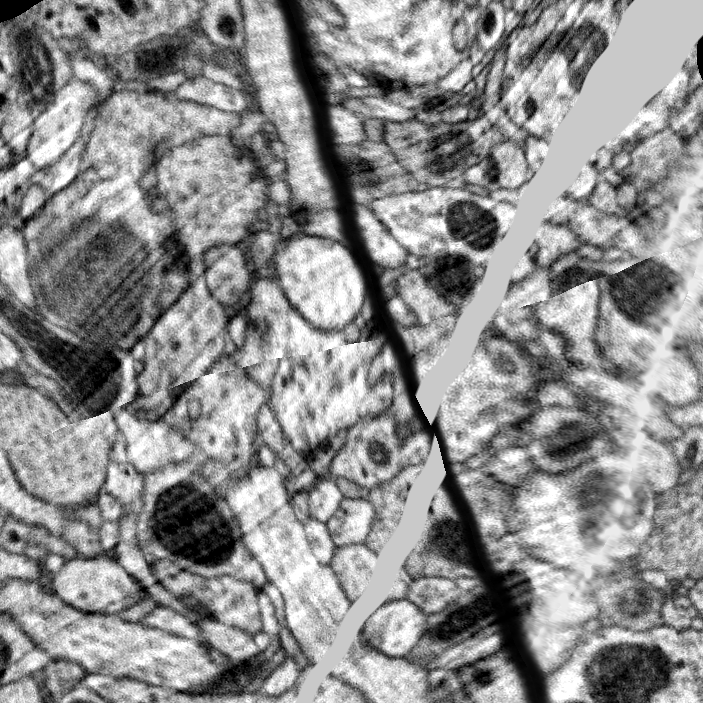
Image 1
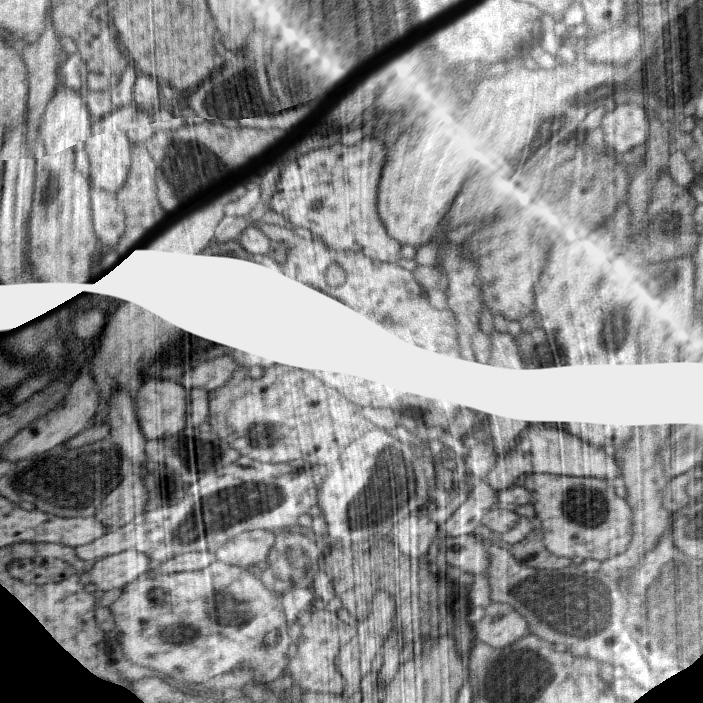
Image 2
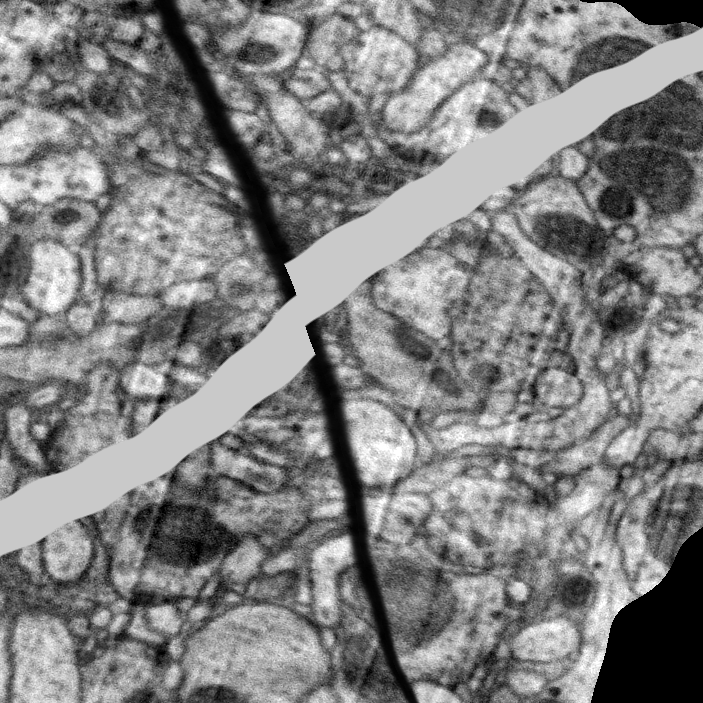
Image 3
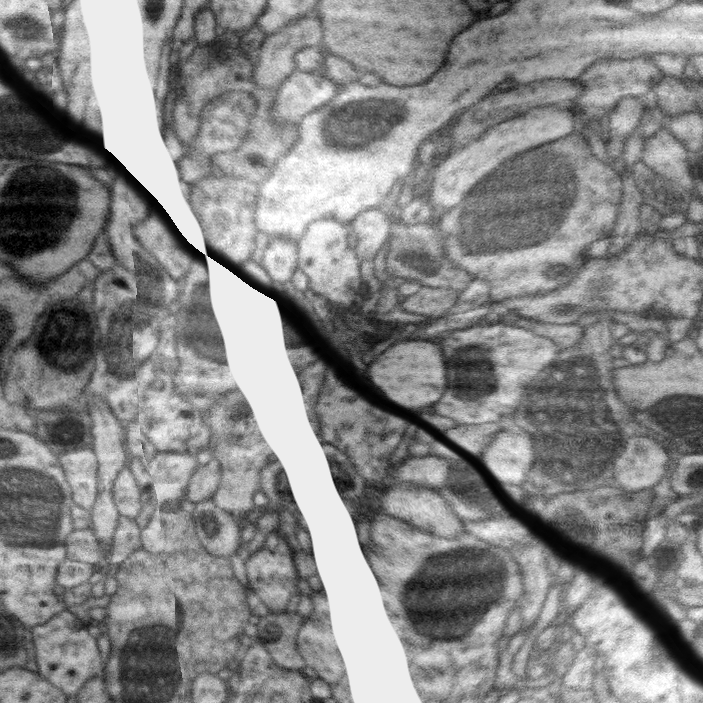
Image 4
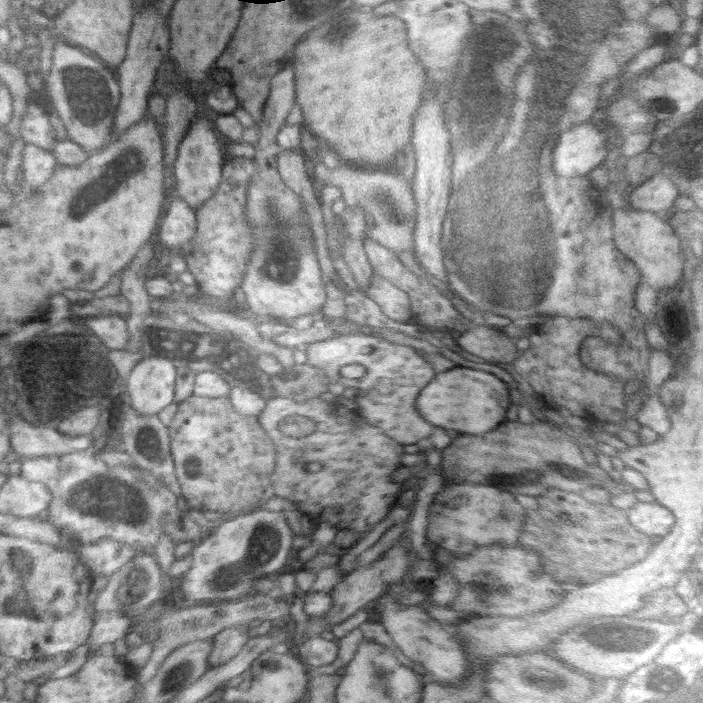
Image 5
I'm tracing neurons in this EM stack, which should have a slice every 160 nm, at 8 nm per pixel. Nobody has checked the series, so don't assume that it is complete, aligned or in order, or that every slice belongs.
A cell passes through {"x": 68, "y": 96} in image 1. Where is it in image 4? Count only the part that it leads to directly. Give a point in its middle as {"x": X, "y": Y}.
{"x": 668, "y": 157}

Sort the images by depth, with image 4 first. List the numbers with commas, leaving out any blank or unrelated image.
4, 1, 2, 5, 3

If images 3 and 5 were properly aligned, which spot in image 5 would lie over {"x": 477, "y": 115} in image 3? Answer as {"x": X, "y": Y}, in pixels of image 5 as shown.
{"x": 519, "y": 675}

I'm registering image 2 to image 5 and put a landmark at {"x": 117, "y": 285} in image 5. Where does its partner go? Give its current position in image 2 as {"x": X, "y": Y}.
{"x": 63, "y": 351}

